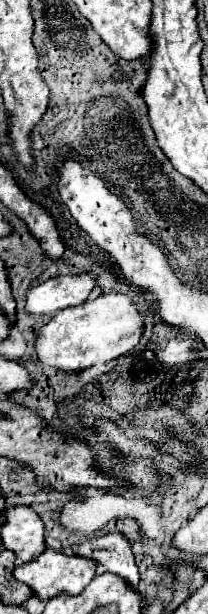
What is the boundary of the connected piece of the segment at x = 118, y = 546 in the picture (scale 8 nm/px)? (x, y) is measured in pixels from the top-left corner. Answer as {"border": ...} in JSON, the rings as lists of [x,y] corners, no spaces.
{"border":[[[111,532],[77,544],[73,546],[73,556],[93,558],[97,566],[105,568],[105,572],[121,576],[123,580],[127,580],[129,586],[133,586],[133,590],[139,592],[139,572],[135,566],[131,546],[123,534]]]}

